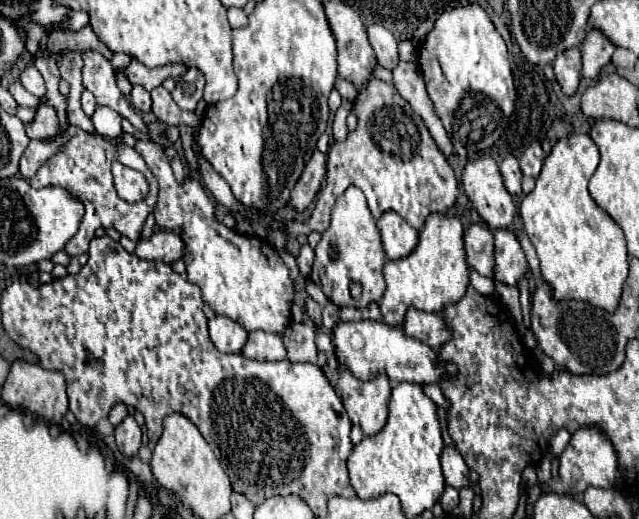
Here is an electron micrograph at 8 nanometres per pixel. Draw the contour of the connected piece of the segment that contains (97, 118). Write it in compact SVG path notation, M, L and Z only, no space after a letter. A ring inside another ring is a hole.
M96 106L94 114L92 114L96 132L104 133L104 136L116 138L116 140L120 140L120 136L122 136L121 121L122 117L108 106Z

